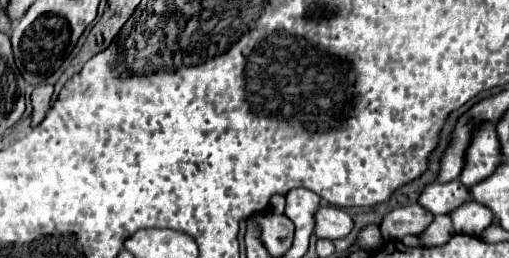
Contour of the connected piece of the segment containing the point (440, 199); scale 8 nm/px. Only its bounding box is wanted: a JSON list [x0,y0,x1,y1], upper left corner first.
[418,179,470,215]

